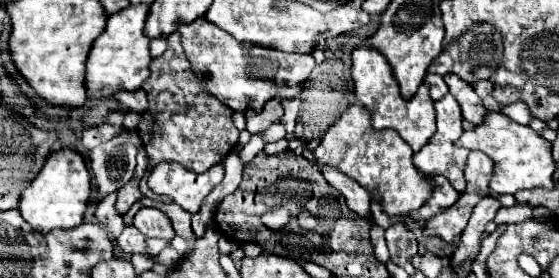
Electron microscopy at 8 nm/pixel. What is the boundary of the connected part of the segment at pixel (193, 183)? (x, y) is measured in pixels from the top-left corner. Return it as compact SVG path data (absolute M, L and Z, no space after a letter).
M161 163L147 178L149 188L158 195L172 197L173 201L189 213L197 213L201 201L223 181L223 165L211 167L207 173L191 173L181 169L179 163Z

